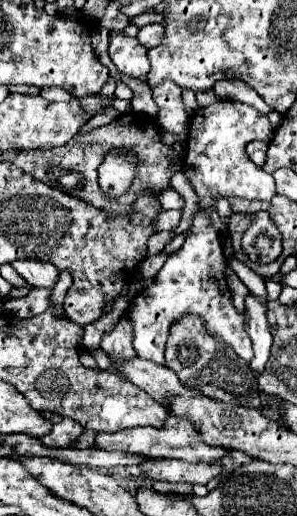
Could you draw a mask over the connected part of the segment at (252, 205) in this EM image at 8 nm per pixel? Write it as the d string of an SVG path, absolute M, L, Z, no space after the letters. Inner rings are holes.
M233 198L233 202L231 202L231 210L233 212L259 212L260 210L268 210L270 206L270 202L268 201L260 201L260 200L239 200L239 198Z

